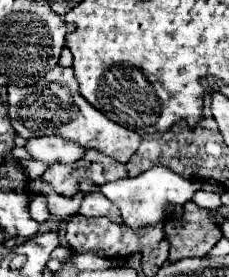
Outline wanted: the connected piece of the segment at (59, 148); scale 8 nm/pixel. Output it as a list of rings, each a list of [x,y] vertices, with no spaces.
[[[62,137],[28,139],[26,149],[34,159],[44,161],[48,165],[52,165],[52,163],[74,163],[74,161],[82,159],[86,153],[86,147],[78,145],[76,141],[66,141]]]

